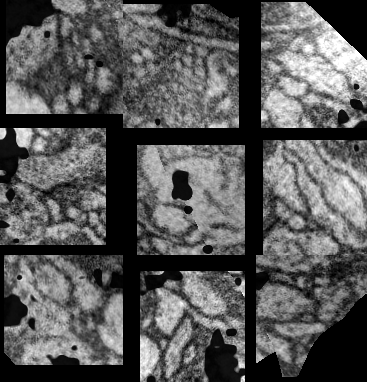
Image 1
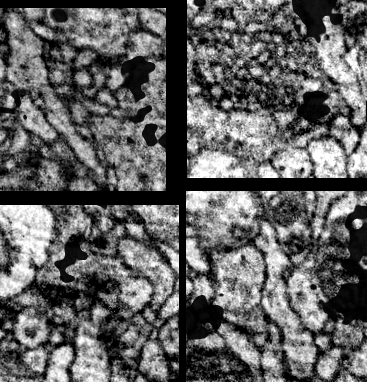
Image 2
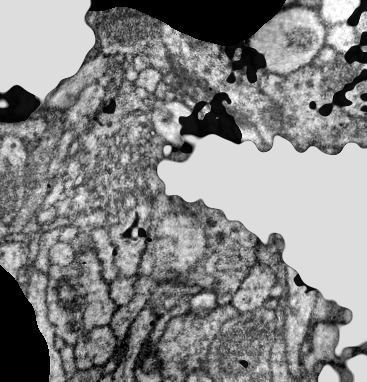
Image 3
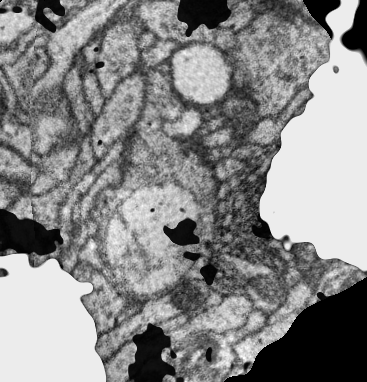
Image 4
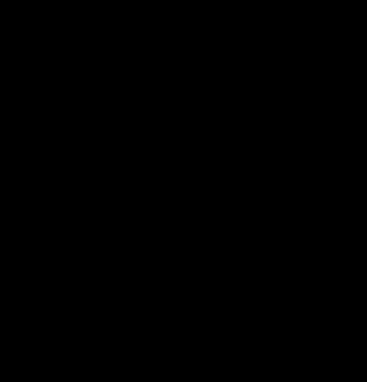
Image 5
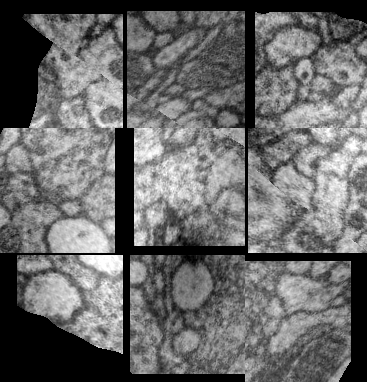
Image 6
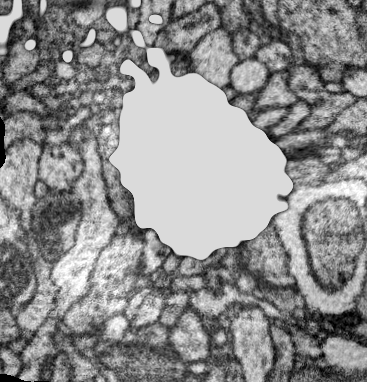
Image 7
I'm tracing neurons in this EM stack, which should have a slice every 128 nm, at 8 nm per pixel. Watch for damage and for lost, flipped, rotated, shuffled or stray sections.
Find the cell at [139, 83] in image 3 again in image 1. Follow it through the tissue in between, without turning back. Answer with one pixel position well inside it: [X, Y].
[71, 3]

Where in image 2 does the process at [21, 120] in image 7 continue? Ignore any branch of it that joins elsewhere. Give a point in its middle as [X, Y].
[341, 129]

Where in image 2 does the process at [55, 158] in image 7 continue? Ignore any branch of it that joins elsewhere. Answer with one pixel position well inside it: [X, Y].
[295, 166]

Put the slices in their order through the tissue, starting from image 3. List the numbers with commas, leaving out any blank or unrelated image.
3, 6, 1, 4, 2, 7

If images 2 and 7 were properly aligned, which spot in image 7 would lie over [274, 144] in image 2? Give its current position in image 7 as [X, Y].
[80, 150]

